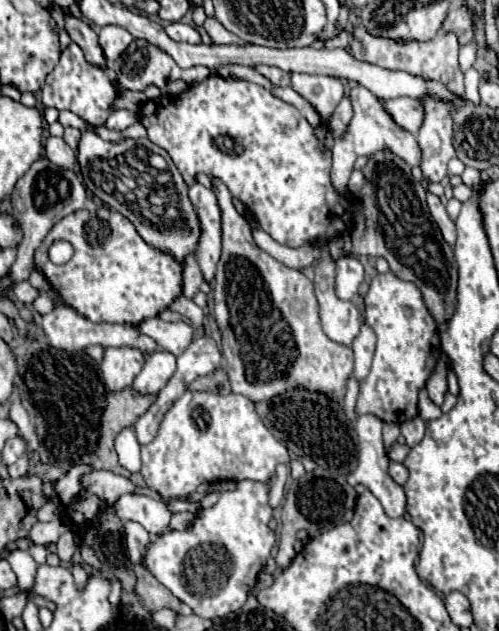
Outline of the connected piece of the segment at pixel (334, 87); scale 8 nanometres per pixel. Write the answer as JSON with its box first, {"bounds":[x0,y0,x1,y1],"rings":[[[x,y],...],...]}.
{"bounds":[292,73,344,121],"rings":[[[292,73],[292,87],[304,99],[308,99],[316,111],[326,121],[334,107],[344,97],[344,85],[336,77],[326,75],[306,75],[306,73]]]}

